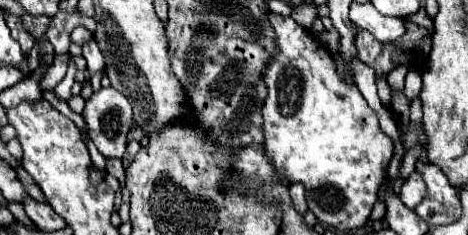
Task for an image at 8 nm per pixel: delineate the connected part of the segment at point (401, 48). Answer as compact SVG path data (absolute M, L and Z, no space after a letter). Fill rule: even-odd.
M407 23L407 33L403 35L403 39L395 43L381 43L369 31L359 31L355 39L355 47L359 51L359 59L365 65L373 67L379 77L379 75L387 75L399 63L405 63L409 69L413 69L415 67L415 59L413 59L415 45L425 35L427 31L413 23Z

